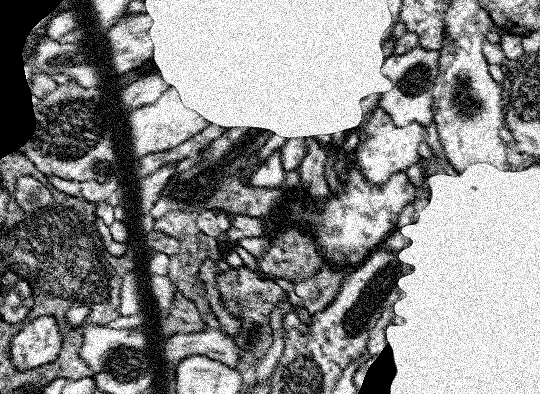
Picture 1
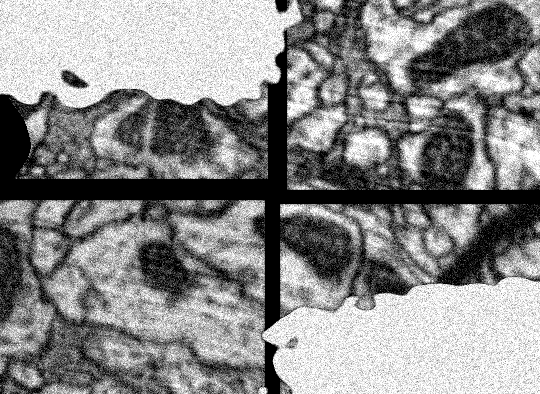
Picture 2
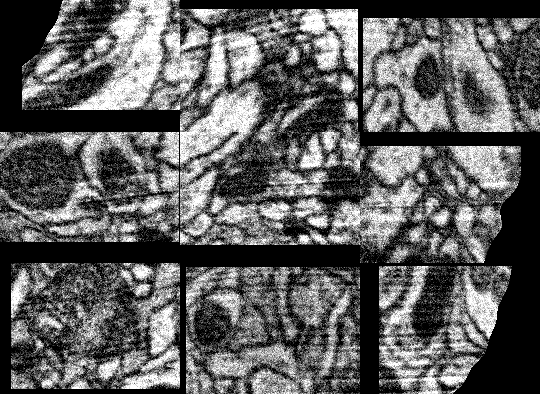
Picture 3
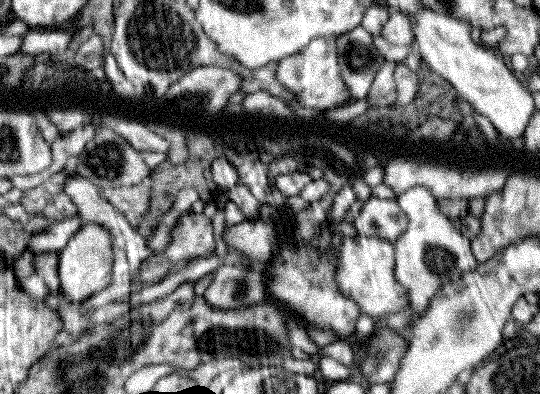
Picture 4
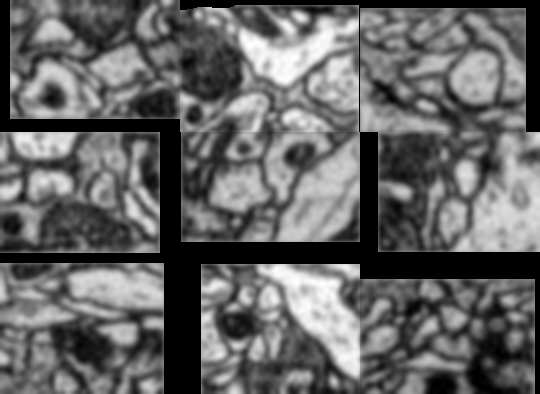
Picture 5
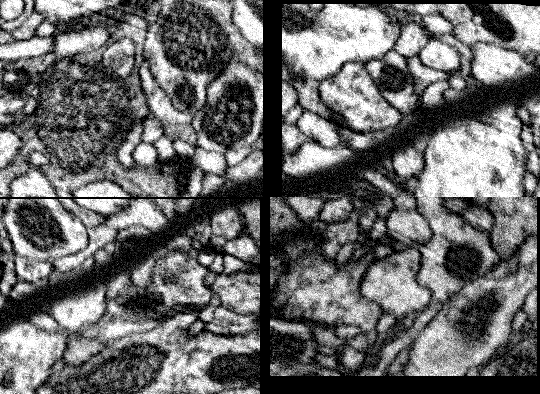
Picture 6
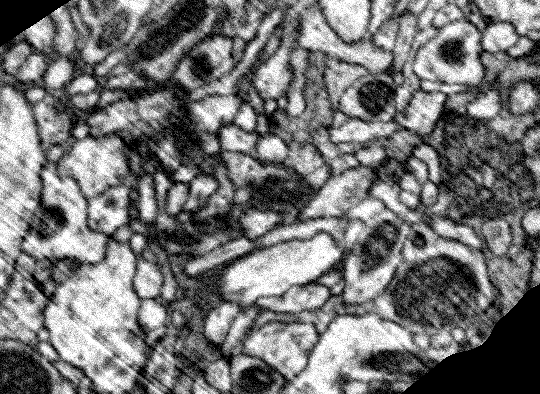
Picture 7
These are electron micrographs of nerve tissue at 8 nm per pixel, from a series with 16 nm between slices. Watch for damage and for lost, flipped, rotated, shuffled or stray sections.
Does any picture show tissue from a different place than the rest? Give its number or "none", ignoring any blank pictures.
2

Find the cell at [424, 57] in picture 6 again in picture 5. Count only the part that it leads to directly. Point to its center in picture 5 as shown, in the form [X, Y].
[269, 297]

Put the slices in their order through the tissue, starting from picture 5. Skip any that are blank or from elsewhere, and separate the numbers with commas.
5, 7, 4, 3, 1, 6

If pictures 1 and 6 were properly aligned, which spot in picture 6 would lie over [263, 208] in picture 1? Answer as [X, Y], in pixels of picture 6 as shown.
[279, 227]

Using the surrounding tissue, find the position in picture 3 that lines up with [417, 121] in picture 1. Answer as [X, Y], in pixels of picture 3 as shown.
[438, 127]

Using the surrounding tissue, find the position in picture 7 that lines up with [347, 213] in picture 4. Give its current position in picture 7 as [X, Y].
[136, 196]

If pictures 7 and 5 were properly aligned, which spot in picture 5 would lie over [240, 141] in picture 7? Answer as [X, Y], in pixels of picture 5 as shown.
[450, 312]

